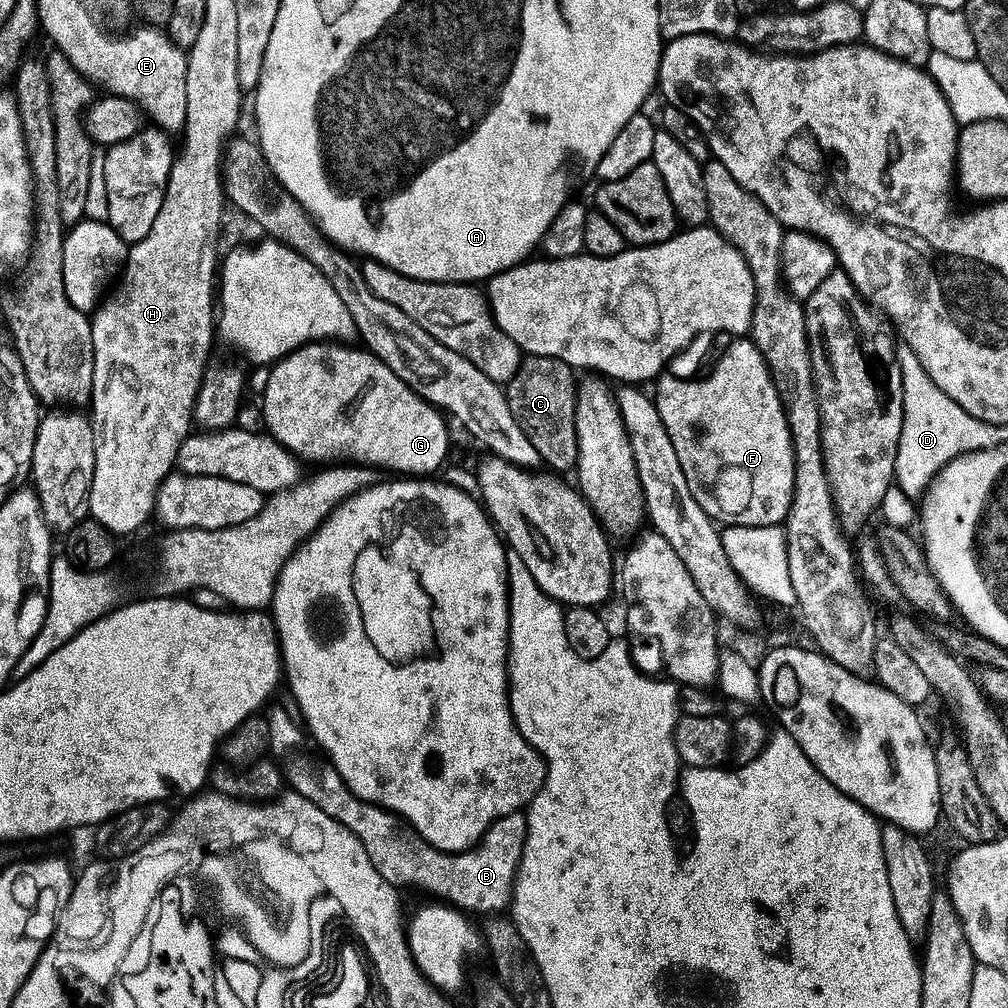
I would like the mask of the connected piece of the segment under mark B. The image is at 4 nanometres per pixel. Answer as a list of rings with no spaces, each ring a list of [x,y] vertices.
[[[308,756],[294,759],[289,759],[288,768],[286,766],[286,780],[291,791],[314,802],[322,814],[330,814],[334,822],[346,826],[350,834],[357,836],[362,846],[366,846],[374,870],[396,889],[417,888],[420,892],[429,892],[432,895],[429,897],[465,914],[504,914],[511,909],[512,897],[516,894],[516,875],[520,873],[524,848],[528,845],[528,818],[524,812],[503,816],[483,840],[467,852],[439,852],[400,817],[356,797],[331,763],[323,759],[311,760]]]

